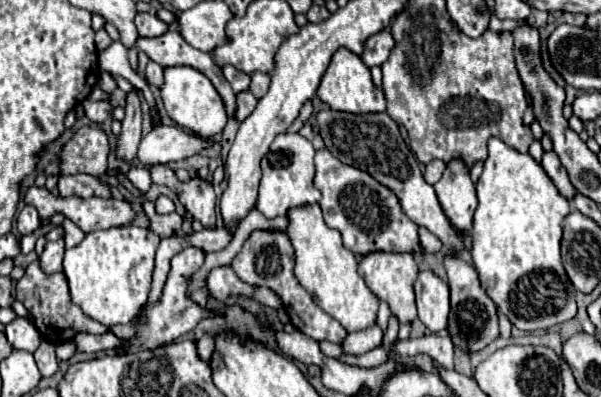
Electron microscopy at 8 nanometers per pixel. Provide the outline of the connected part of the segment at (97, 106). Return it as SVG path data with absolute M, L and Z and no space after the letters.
M86 98L80 106L84 108L84 114L86 114L92 122L96 122L96 124L102 124L102 122L112 114L112 104L110 104L108 100L92 102L92 100Z

